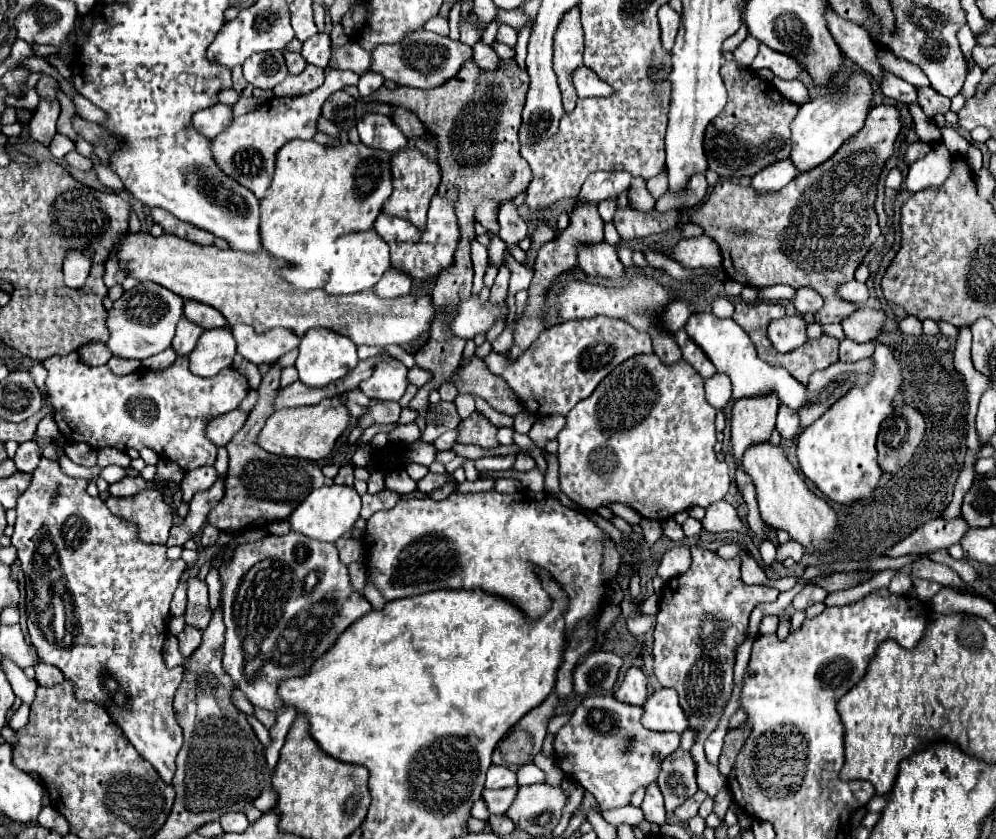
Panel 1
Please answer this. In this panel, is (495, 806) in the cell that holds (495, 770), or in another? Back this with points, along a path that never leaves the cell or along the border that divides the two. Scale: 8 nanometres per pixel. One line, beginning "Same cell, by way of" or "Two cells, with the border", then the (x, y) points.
Two cells, with the border (485, 789), (507, 789), (511, 786), (516, 786), (517, 784)

